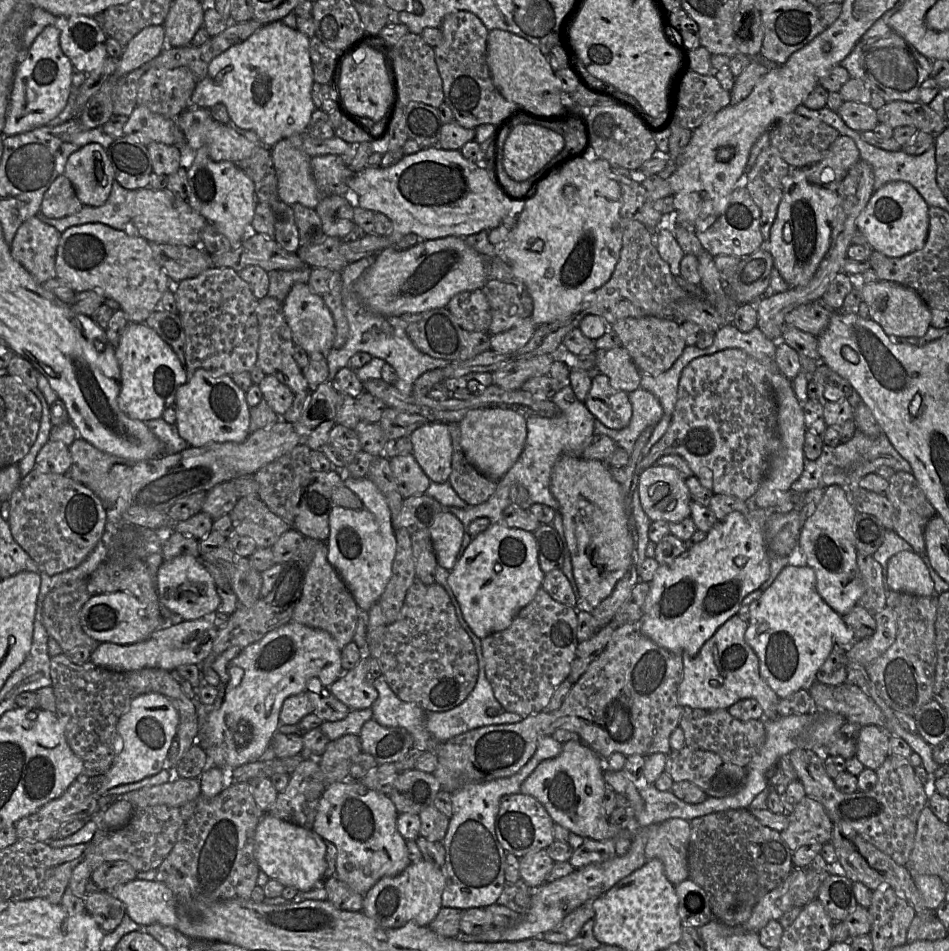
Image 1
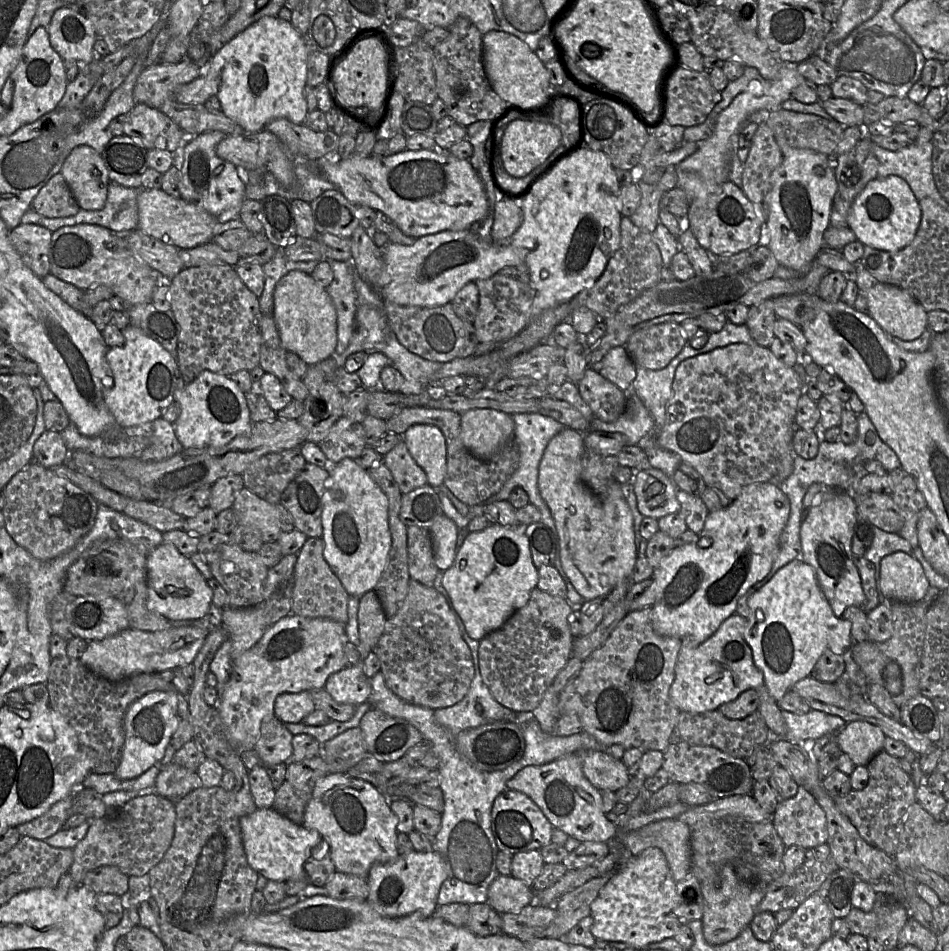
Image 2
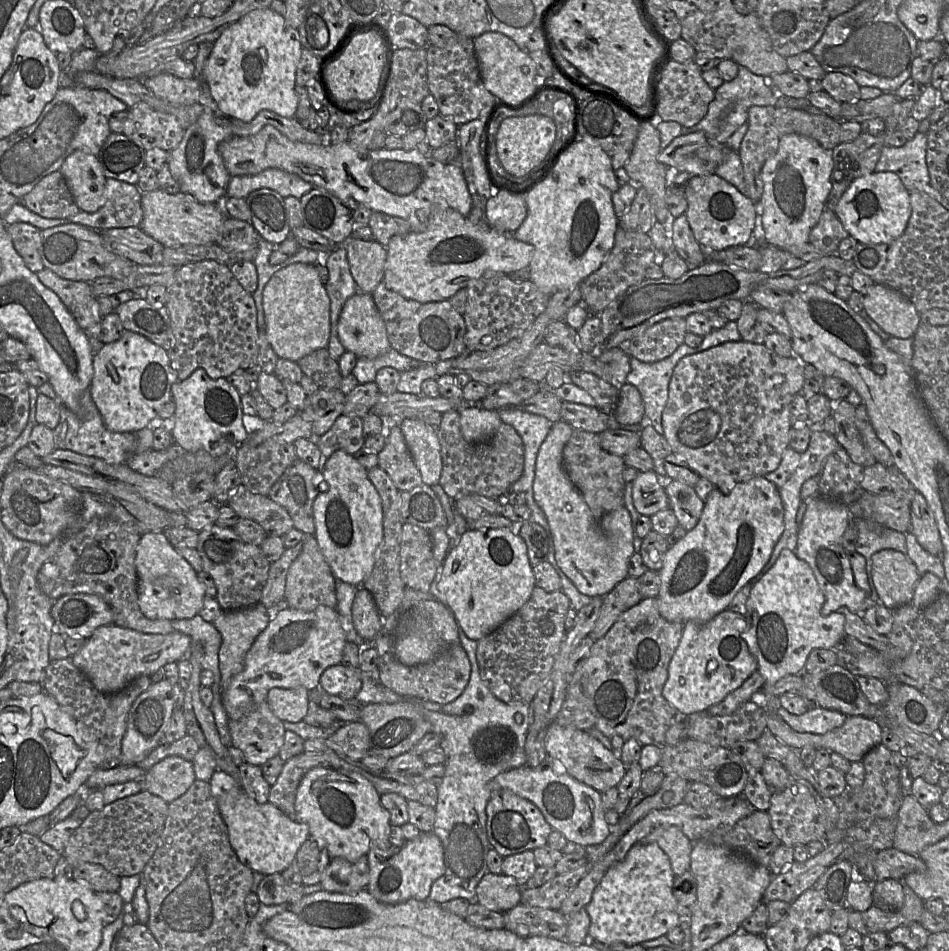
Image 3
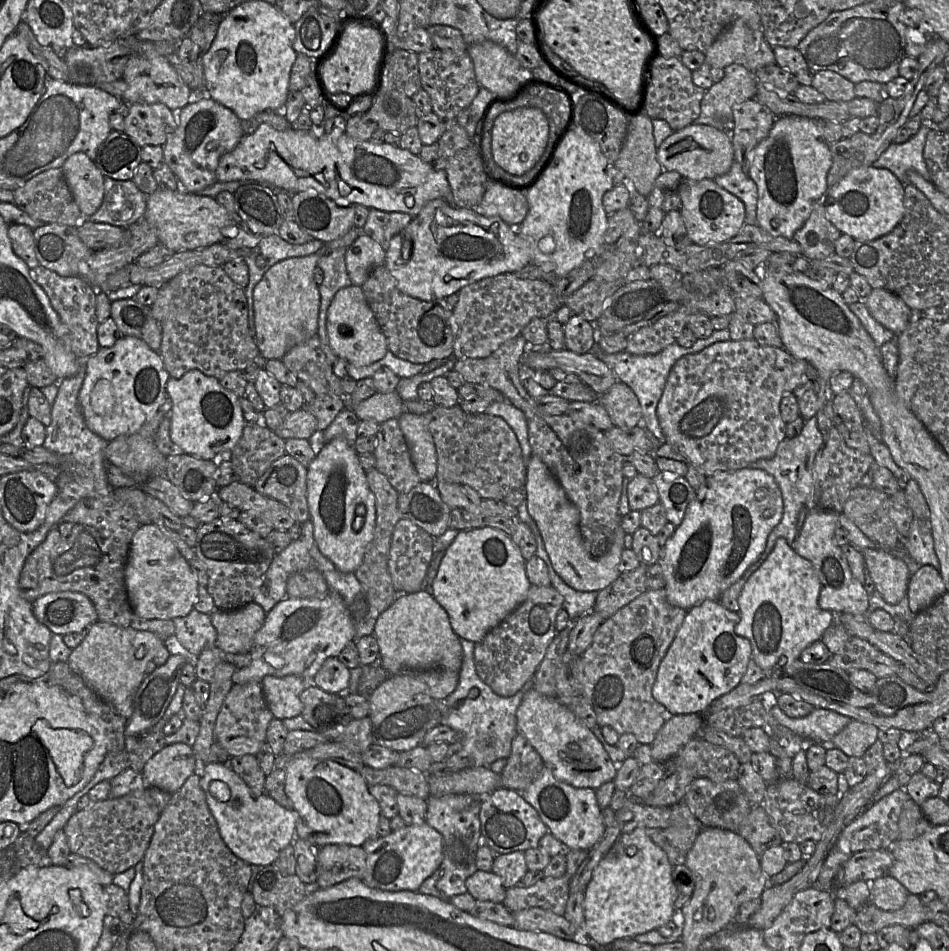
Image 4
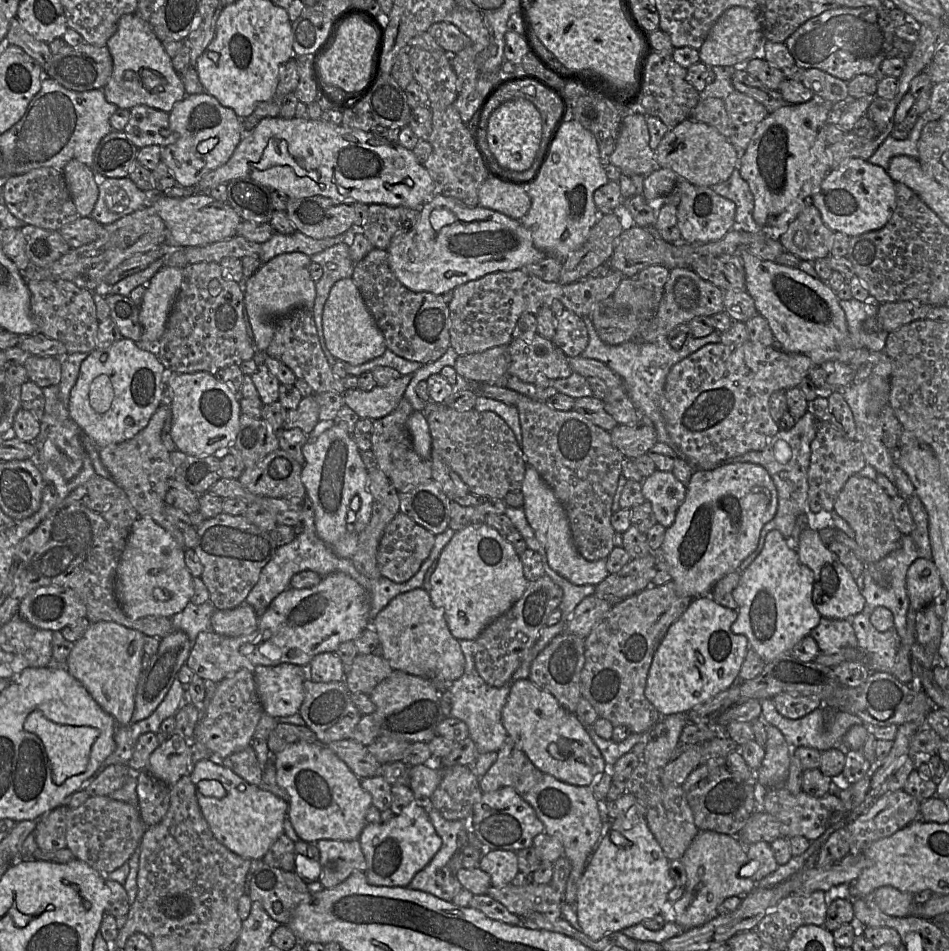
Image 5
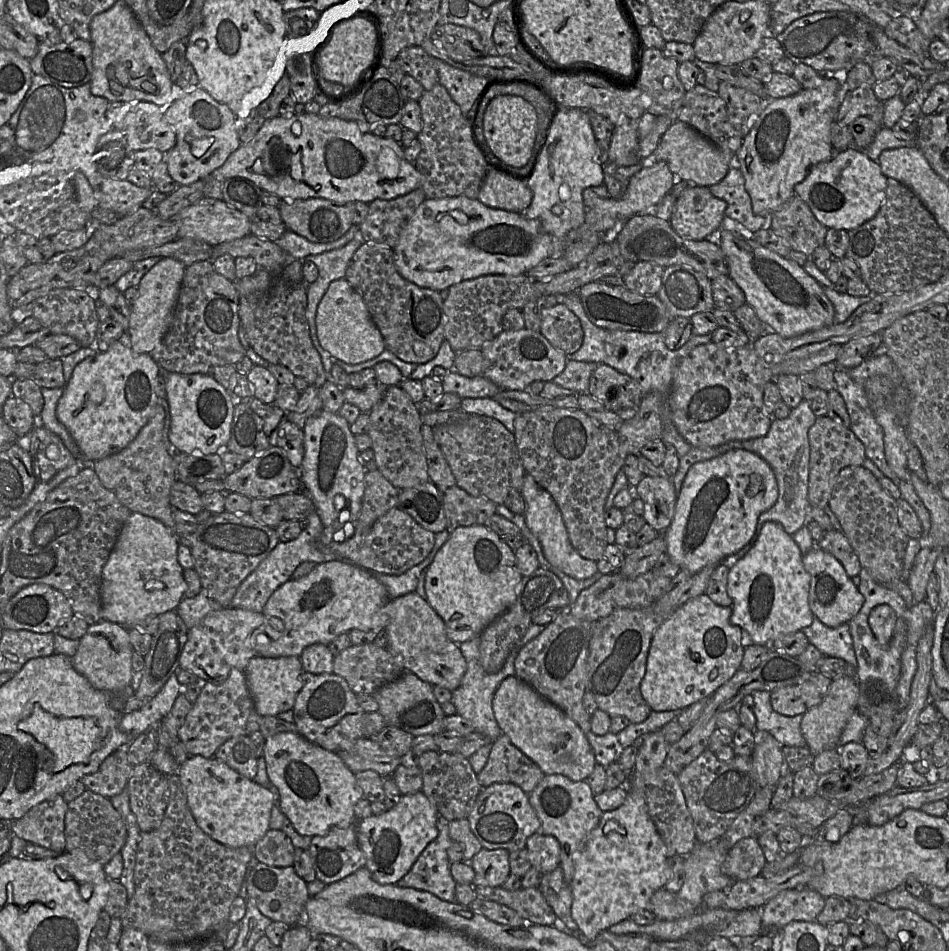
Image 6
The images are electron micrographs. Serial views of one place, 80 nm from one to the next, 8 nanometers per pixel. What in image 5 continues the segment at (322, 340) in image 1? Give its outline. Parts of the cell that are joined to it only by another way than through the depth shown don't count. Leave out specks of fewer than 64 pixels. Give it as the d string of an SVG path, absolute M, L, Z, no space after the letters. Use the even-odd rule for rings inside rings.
M301 252L280 254L272 258L242 283L245 313L254 334L254 344L259 352L265 353L275 331L274 320L296 309L312 311L316 286L312 280L309 265L310 256Z

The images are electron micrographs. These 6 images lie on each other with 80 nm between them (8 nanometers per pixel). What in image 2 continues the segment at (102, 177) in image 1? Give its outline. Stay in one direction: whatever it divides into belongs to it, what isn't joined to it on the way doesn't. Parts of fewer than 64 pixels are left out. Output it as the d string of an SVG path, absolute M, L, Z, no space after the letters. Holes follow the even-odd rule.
M87 145L74 148L60 173L83 210L101 210L106 203L110 182L108 169L97 151Z

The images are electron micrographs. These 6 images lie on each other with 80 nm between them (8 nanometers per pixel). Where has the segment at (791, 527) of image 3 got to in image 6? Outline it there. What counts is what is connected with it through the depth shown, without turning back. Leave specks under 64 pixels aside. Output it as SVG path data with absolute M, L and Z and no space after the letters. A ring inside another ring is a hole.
M803 399L797 407L791 409L787 418L772 417L770 429L762 437L744 441L730 441L716 447L692 447L685 455L679 457L678 469L671 477L676 493L679 493L685 475L693 464L710 460L732 449L751 451L763 458L772 468L778 486L778 498L773 507L759 516L756 532L750 543L755 543L763 524L767 521L779 523L788 534L793 536L808 520L811 520L809 519L811 505L808 500L810 453L808 432L816 418L809 402Z

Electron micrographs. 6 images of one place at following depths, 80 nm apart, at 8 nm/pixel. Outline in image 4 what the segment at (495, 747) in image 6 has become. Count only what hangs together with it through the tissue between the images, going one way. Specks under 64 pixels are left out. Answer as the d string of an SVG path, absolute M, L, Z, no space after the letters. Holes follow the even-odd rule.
M520 734L512 740L511 753L500 773L501 788L521 792L540 774L544 767L539 753Z

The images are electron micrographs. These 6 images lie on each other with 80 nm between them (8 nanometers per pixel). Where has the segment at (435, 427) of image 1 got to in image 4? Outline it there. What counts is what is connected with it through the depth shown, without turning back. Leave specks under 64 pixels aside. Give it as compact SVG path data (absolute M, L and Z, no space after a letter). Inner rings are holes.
M404 411L398 421L421 481L435 483L436 447L433 436L424 423L423 415Z

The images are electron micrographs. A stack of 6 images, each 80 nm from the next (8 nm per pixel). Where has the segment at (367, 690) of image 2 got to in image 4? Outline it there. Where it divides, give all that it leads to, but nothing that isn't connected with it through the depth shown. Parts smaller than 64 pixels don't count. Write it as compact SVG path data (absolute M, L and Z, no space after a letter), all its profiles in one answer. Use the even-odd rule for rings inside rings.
M328 657L314 676L317 687L331 694L346 694L350 686L351 670L337 657Z

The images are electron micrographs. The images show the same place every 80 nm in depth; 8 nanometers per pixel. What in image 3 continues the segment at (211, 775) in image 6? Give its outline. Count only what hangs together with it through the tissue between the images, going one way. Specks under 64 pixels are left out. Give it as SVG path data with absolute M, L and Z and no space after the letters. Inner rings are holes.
M215 770L209 785L227 827L229 842L239 860L263 875L281 873L289 867L299 848L310 838L309 826L289 818L270 802L258 803L225 771Z

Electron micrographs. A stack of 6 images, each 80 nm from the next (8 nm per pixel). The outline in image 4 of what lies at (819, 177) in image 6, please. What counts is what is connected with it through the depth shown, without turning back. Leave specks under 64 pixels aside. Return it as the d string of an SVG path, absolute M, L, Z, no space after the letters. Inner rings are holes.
M864 166L851 170L824 198L827 218L855 241L875 240L889 234L904 216L904 184L888 169Z

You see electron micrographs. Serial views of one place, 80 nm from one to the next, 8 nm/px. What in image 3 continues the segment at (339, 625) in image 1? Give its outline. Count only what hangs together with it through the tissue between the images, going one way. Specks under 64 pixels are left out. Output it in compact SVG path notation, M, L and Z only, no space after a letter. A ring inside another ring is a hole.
M306 535L302 543L302 550L291 564L286 576L285 603L290 608L305 611L314 610L318 606L336 608L337 579L321 552L315 535Z

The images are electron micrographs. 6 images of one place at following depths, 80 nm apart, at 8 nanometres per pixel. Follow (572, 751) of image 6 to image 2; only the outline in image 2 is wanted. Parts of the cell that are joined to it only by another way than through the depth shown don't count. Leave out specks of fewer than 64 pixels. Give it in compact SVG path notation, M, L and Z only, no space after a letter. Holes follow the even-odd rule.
M576 751L582 761L582 770L586 778L600 791L616 792L625 787L630 775L620 759L615 759L603 751Z

